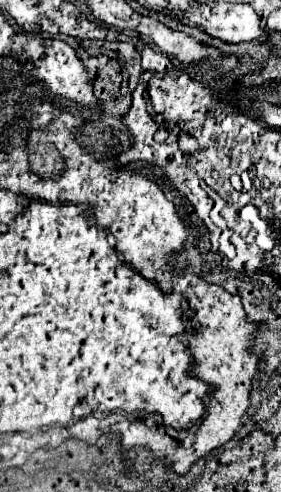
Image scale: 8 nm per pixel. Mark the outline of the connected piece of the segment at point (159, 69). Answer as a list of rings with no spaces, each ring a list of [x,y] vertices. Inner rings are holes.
[[[138,41],[137,50],[141,50],[141,67],[143,71],[150,71],[153,73],[164,73],[173,68],[171,60],[151,49],[145,42]]]

